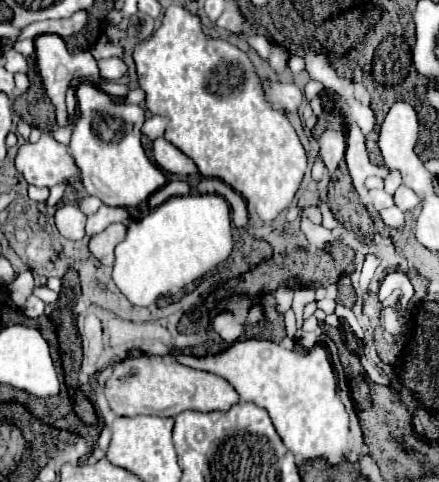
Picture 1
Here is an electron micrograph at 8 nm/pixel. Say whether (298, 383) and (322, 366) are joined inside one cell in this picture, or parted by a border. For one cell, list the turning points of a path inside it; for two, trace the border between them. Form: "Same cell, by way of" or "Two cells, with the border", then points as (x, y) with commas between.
Same cell, by way of (311, 371)

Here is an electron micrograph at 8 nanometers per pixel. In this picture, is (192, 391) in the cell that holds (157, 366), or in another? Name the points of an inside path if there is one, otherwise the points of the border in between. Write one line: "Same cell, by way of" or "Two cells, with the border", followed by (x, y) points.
Same cell, by way of (174, 380)

